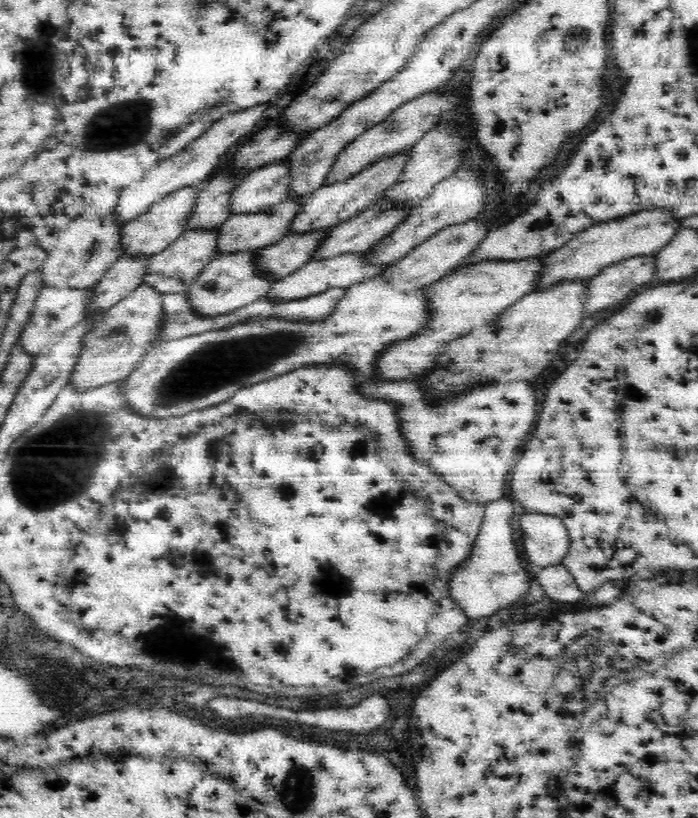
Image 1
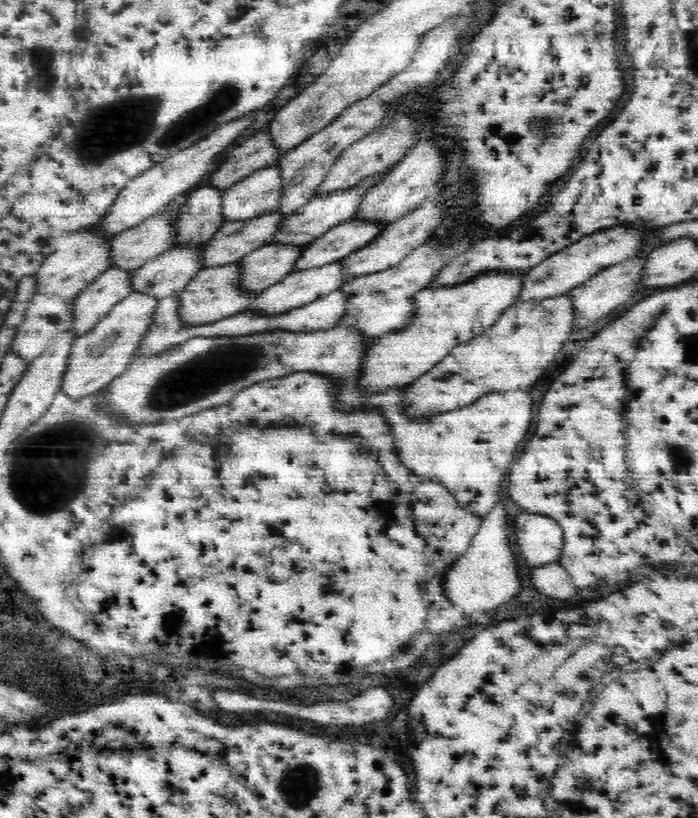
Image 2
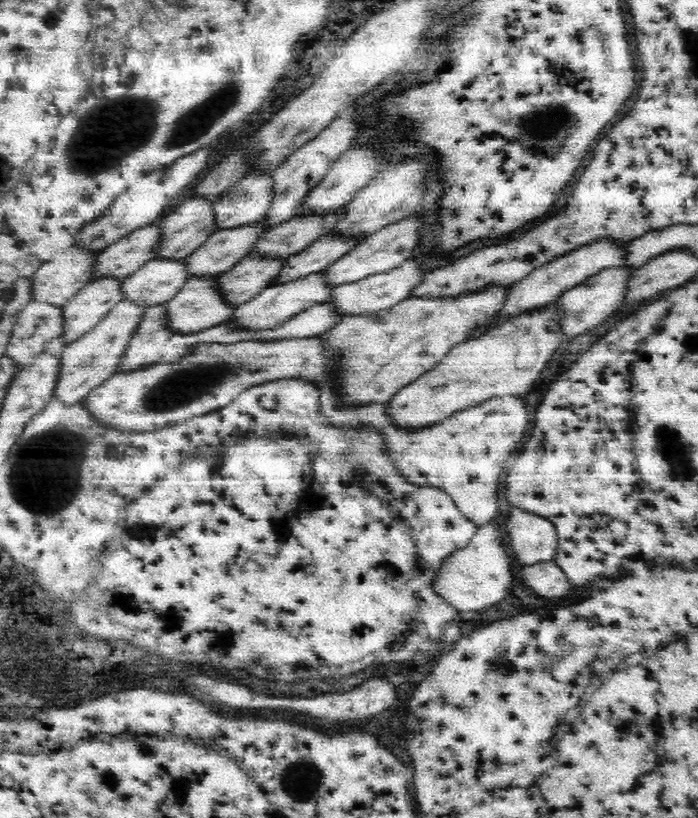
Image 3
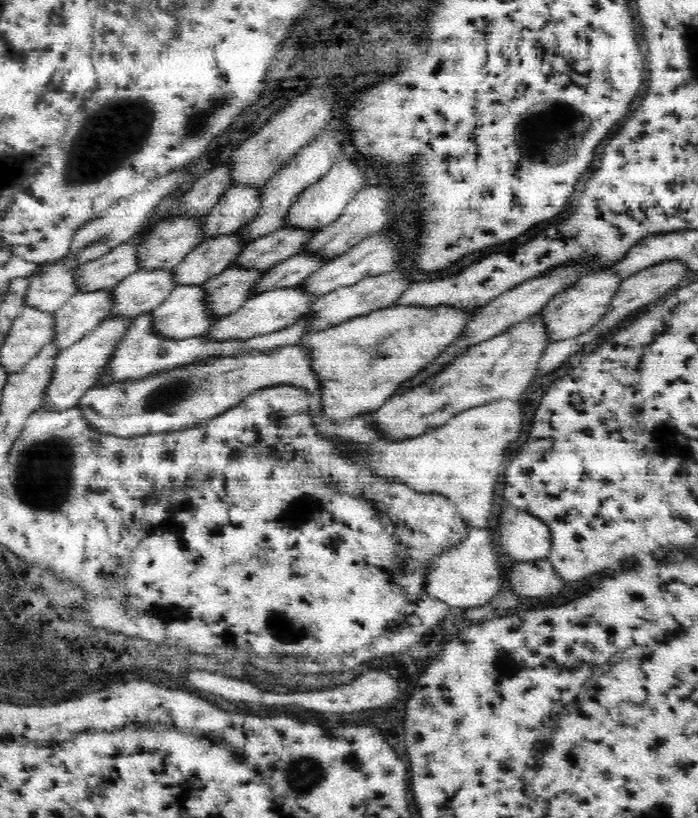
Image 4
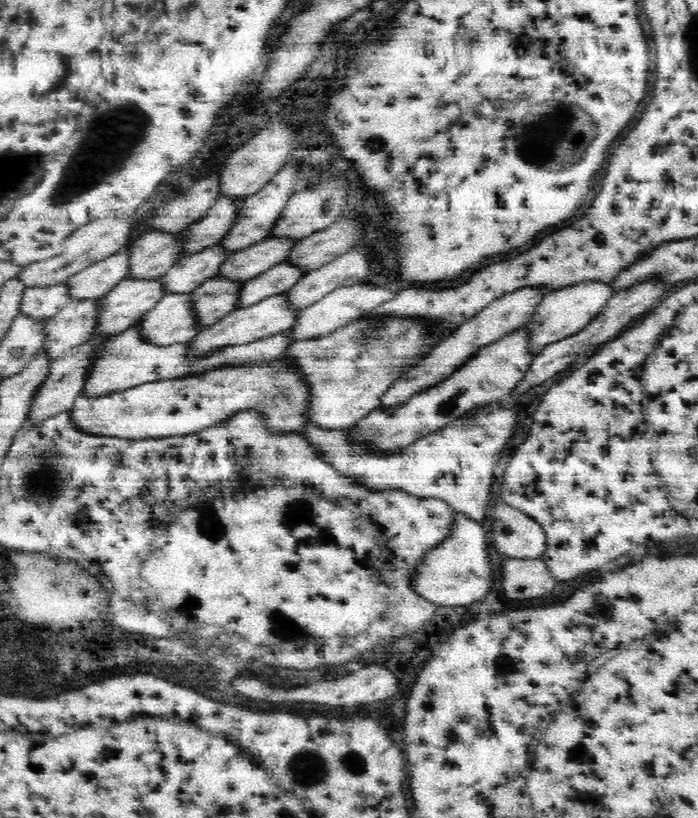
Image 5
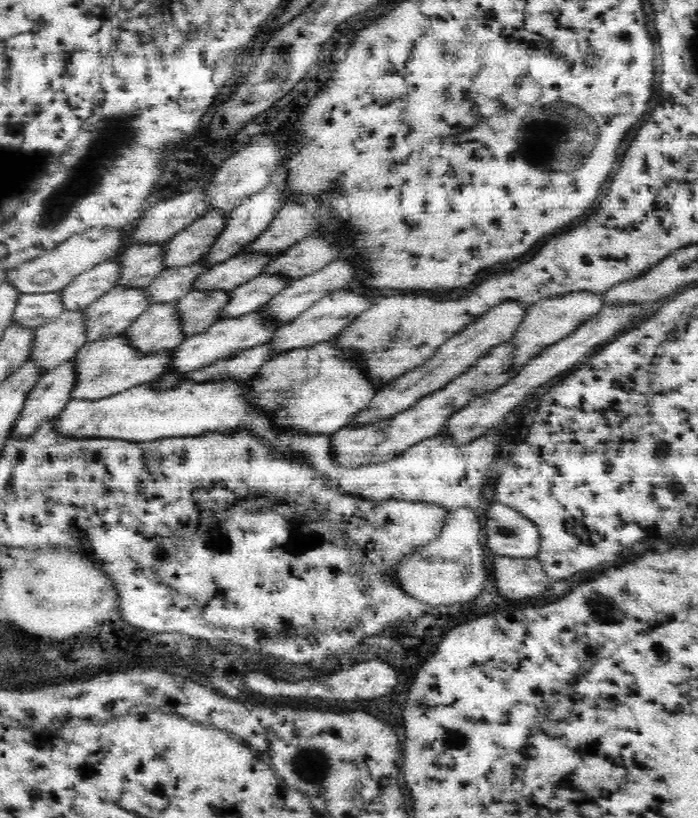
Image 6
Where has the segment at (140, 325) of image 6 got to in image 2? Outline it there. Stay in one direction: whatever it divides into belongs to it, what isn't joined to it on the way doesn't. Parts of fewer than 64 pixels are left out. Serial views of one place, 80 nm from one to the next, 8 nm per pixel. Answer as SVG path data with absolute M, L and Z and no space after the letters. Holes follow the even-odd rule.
M240 262L225 264L222 267L201 268L190 280L188 286L178 294L178 312L184 325L201 325L243 312L258 298L259 293L246 293L240 287Z

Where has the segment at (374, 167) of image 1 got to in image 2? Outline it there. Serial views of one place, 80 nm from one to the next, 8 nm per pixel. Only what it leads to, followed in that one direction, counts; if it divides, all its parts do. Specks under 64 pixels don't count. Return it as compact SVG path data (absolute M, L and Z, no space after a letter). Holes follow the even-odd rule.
M392 167L385 168L382 172L369 176L366 180L356 184L355 187L324 193L323 195L315 195L306 205L301 208L300 212L286 216L285 220L280 224L278 232L274 236L274 240L270 242L272 245L296 245L296 247L305 247L315 238L322 236L331 228L338 226L340 223L352 219L360 202L364 200L364 196L368 194L370 188L374 188L376 184L380 184L380 180L384 180L384 176L392 170Z

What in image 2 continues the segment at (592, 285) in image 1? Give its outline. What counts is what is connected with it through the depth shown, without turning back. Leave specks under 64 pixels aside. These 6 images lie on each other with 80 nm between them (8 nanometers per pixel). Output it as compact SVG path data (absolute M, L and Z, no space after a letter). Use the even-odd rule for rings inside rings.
M634 258L606 267L595 274L588 282L569 291L572 303L574 303L574 331L592 325L594 320L606 317L609 312L616 310L618 306L626 304L638 292L638 284L640 284L642 274L644 274L644 264L646 264L645 259Z

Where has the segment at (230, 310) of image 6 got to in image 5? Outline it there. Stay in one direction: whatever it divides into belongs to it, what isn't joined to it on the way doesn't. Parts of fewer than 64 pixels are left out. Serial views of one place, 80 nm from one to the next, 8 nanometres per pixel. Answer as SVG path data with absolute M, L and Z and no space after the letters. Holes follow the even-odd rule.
M292 263L277 264L256 278L244 282L244 286L240 288L240 298L236 302L236 308L259 303L260 300L276 293L286 293L304 275L304 271Z

